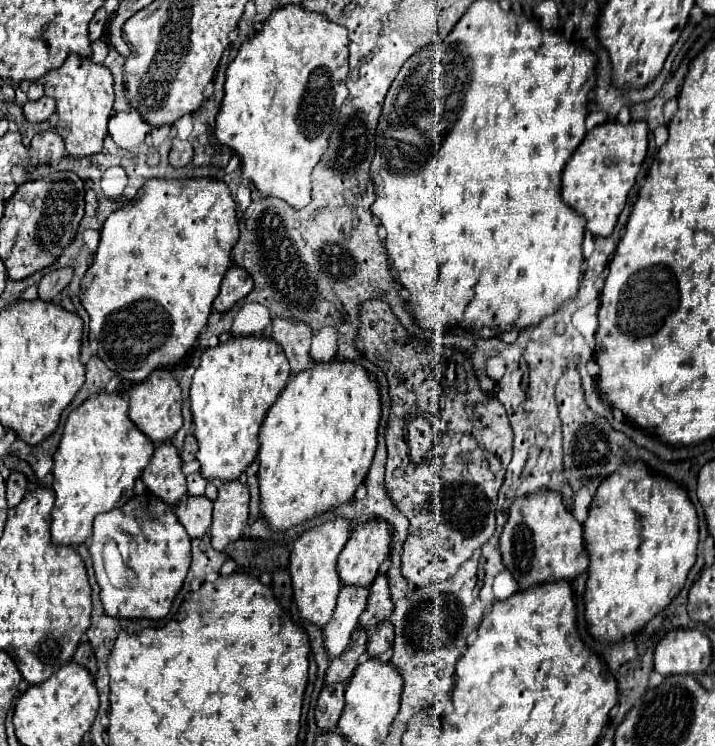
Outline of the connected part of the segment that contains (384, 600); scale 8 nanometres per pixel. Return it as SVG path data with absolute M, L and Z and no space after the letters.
M377 574L375 582L369 588L369 600L367 600L367 610L361 614L359 624L363 628L375 626L383 620L387 620L393 612L393 602L391 602L391 594L389 594L389 584L387 584L387 576L385 574Z

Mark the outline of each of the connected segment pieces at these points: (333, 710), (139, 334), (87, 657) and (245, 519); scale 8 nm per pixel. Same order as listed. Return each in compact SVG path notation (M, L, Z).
M335 684L333 688L323 688L315 708L315 720L321 730L335 730L337 720L341 718L341 710L345 708L345 686Z
M215 178L147 180L133 202L105 220L93 268L89 270L93 280L81 294L81 304L91 316L89 338L99 344L97 354L103 362L121 378L143 382L155 368L181 360L207 324L219 284L231 266L231 248L237 238L235 202L225 182Z
M81 642L81 644L79 644L73 660L75 660L77 664L85 666L91 674L97 672L97 660L95 660L95 654L93 654L93 648L91 648L89 642Z
M227 480L219 486L219 496L213 508L211 544L215 550L225 550L227 544L237 542L249 524L249 488L241 480Z

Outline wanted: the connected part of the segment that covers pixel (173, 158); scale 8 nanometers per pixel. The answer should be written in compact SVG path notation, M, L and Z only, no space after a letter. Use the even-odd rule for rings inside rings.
M175 138L173 140L173 148L169 152L169 162L171 166L185 166L189 164L193 158L193 148L189 144L189 140L179 140Z

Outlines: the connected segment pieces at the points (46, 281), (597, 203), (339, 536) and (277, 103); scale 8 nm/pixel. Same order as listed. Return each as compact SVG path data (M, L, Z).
M65 266L65 268L57 268L49 274L45 274L39 282L39 298L41 300L53 300L73 278L73 268Z
M607 120L589 130L563 170L563 200L581 212L587 220L587 230L593 236L611 236L621 210L625 208L627 194L635 184L641 162L647 154L649 126L645 120L621 124Z
M335 516L311 530L305 530L291 552L289 558L289 572L293 580L293 598L299 606L299 614L305 620L311 620L319 626L325 626L331 620L339 590L341 590L341 578L337 576L337 556L343 550L343 546L349 540L351 522L343 516Z
M287 4L287 6L279 6L271 12L271 16L263 22L263 28L249 40L243 42L239 48L239 54L235 56L235 60L229 64L225 76L225 98L217 116L217 140L225 146L231 146L239 158L241 158L241 170L243 170L243 178L251 180L255 184L255 188L263 194L263 196L277 196L285 202L289 202L295 208L303 208L309 204L311 200L311 170L317 166L317 162L321 160L321 154L327 150L327 140L337 124L339 118L339 108L343 104L343 100L347 98L347 86L345 86L345 78L347 78L347 28L333 24L325 14L321 12L309 12L299 4Z

